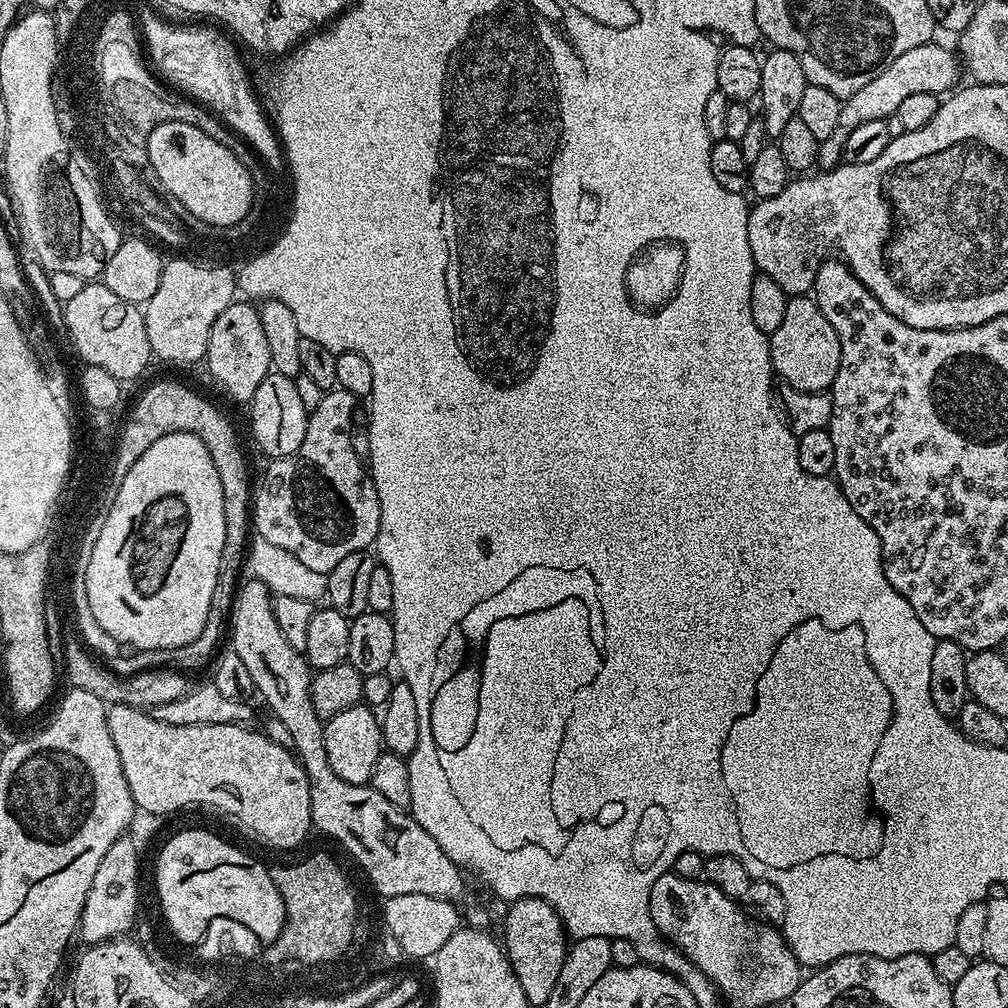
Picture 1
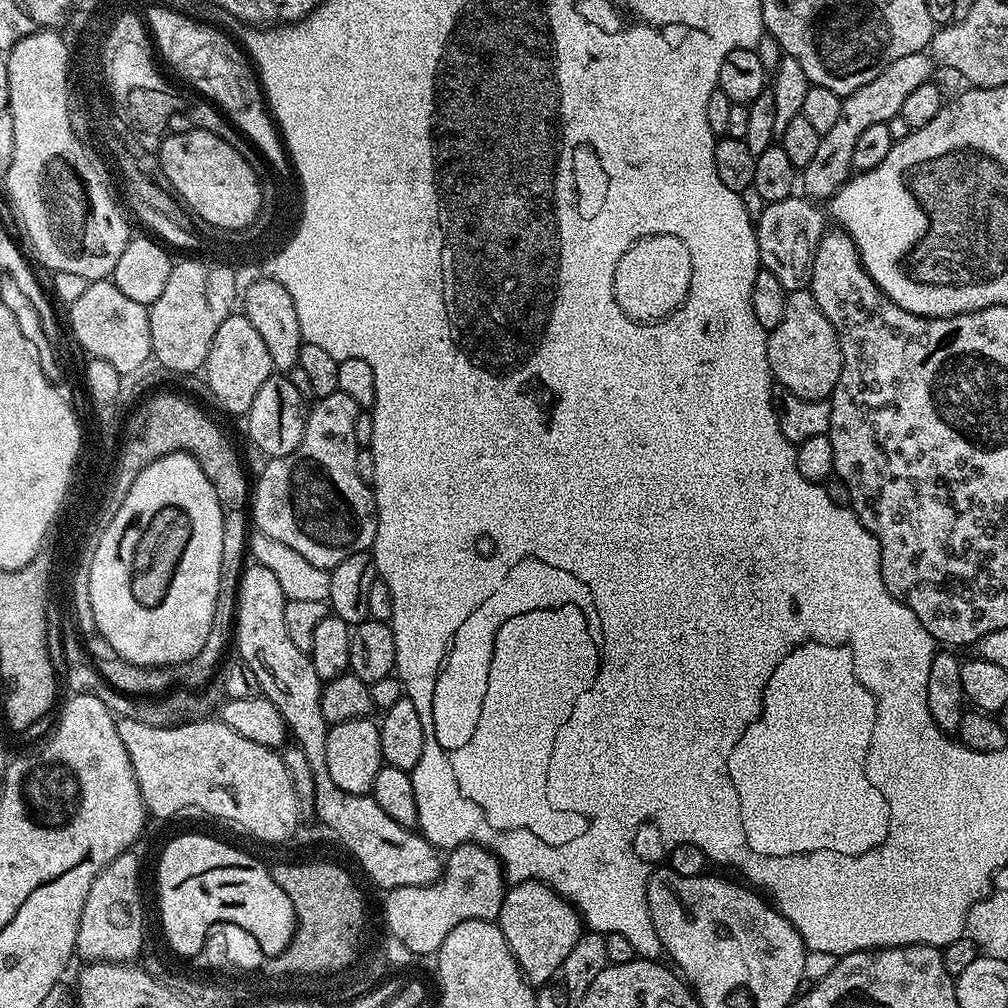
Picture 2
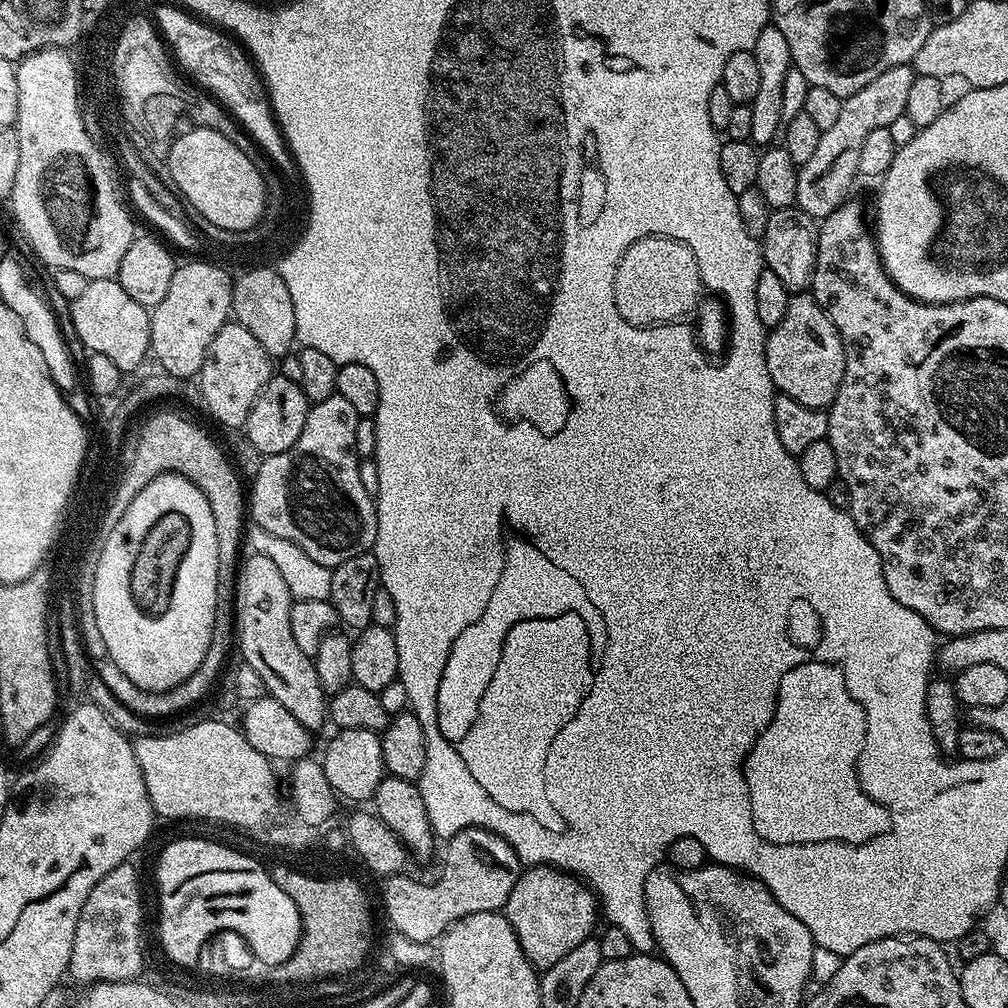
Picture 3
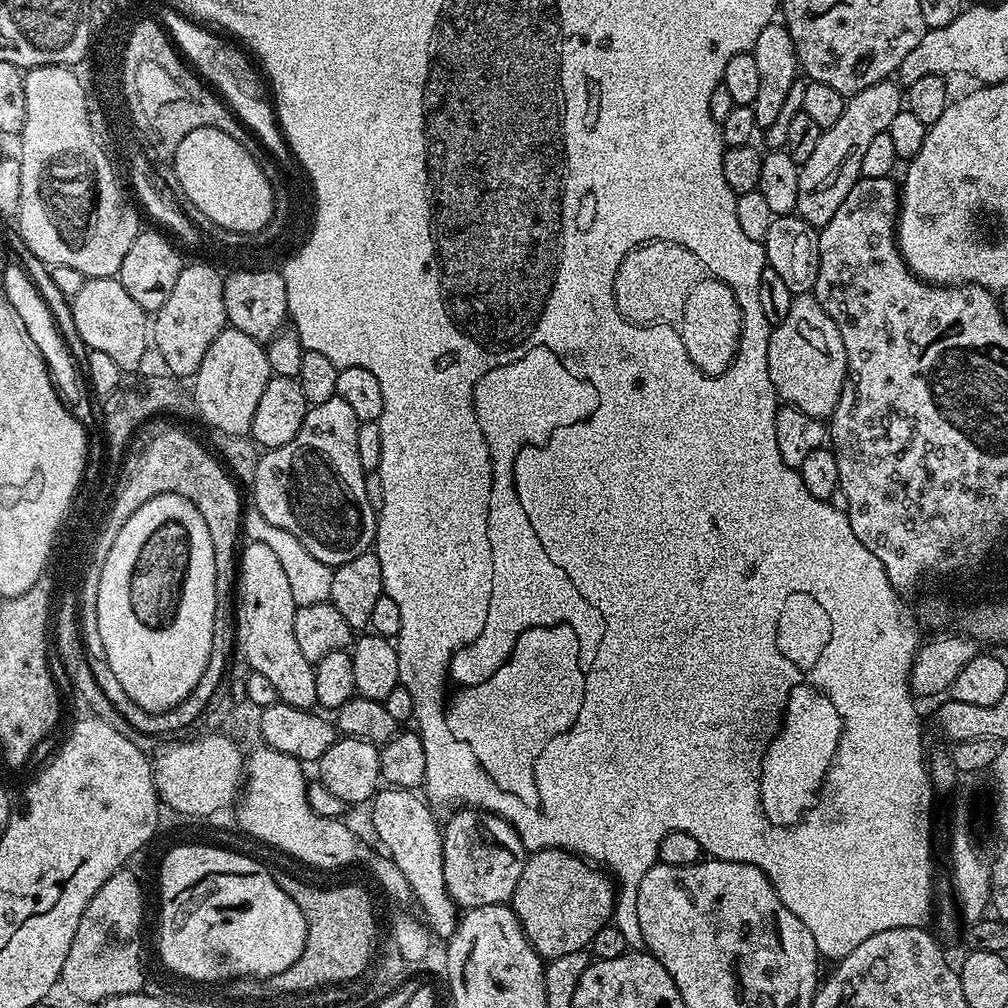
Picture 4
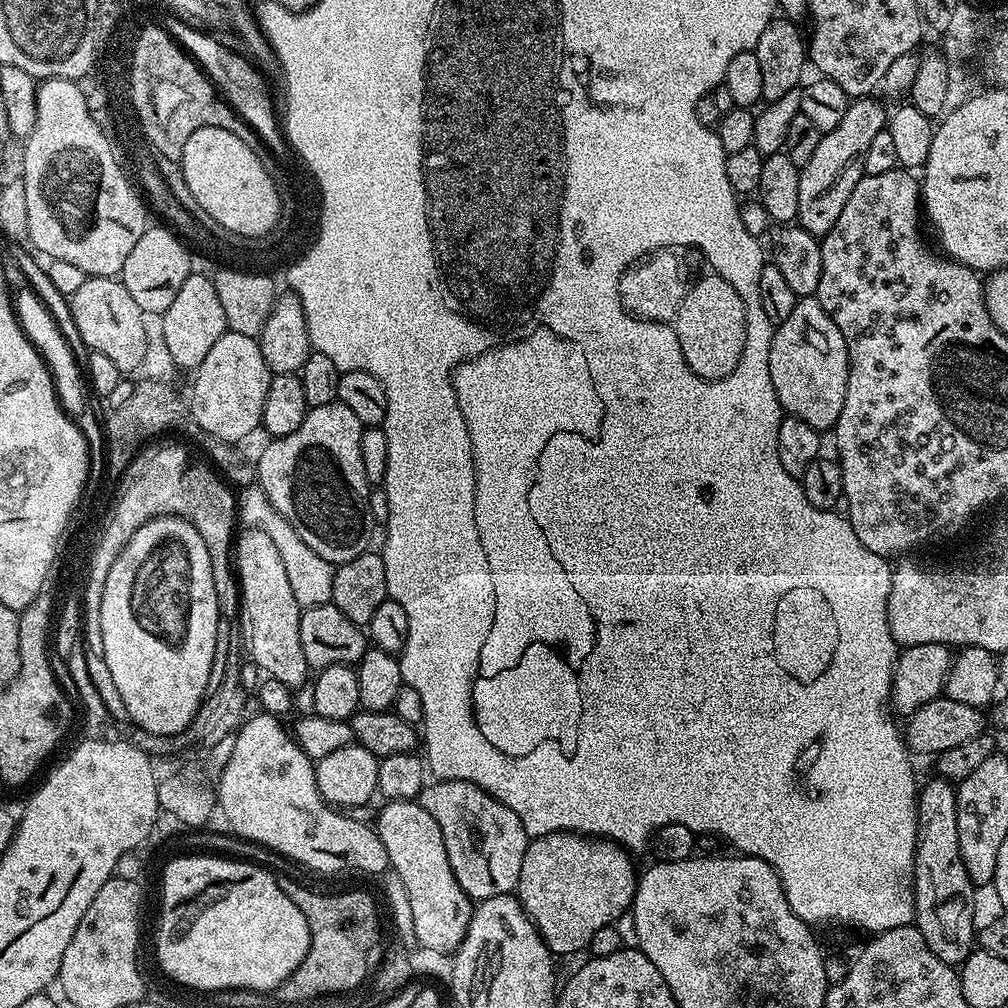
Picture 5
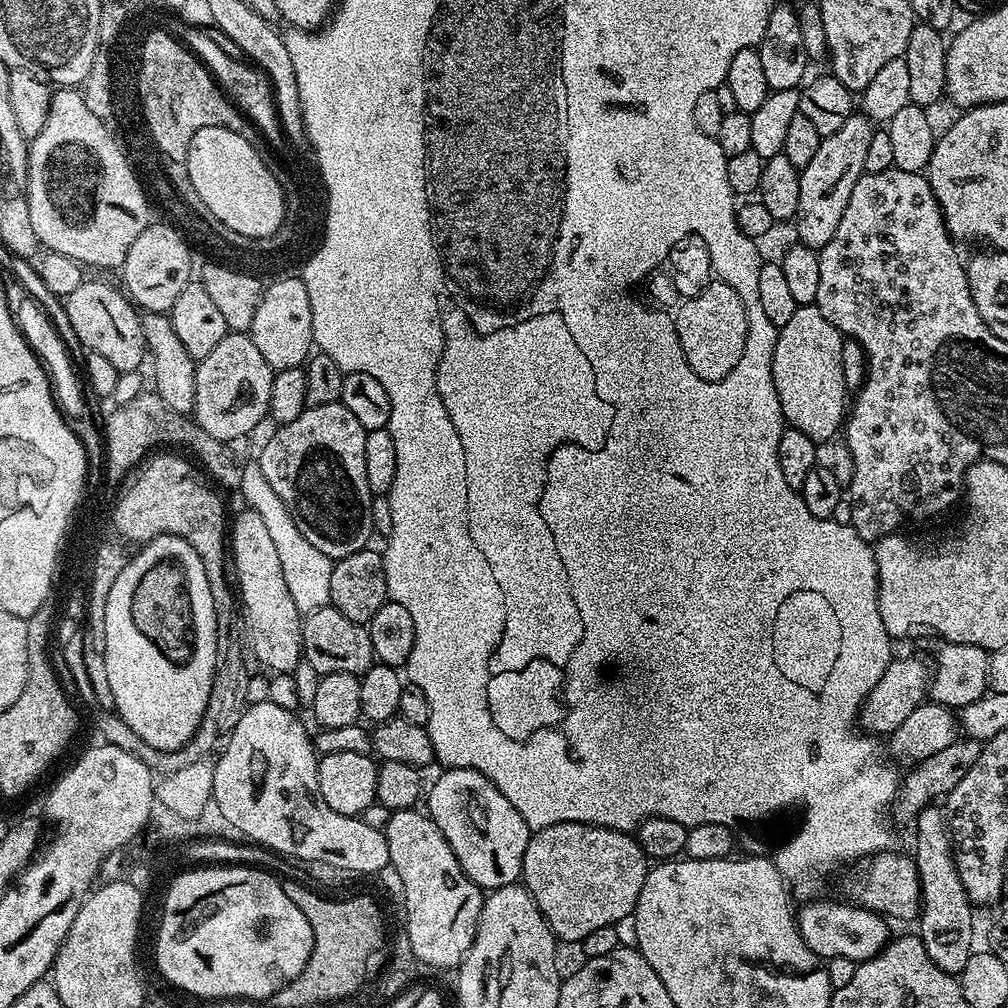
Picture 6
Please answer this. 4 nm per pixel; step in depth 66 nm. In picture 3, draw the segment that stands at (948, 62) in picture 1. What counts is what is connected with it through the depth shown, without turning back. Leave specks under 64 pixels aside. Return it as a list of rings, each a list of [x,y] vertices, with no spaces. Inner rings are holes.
[[[899,64],[874,78],[874,82],[862,86],[854,94],[843,97],[844,105],[830,130],[820,133],[818,147],[815,148],[810,162],[799,165],[798,194],[795,207],[811,216],[813,221],[825,220],[838,206],[849,199],[852,183],[858,180],[858,158],[862,151],[862,142],[870,130],[888,128],[906,110],[906,98],[910,86],[914,86],[917,75],[911,64]]]

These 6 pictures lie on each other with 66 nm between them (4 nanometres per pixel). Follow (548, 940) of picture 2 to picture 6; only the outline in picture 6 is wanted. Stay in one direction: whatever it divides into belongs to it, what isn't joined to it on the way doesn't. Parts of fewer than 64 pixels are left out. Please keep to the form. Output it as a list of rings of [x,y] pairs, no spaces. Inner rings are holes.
[[[558,822],[554,826],[537,828],[529,835],[520,875],[557,941],[564,943],[565,940],[576,946],[586,934],[594,934],[594,930],[602,930],[602,926],[619,925],[619,920],[627,916],[629,919],[635,913],[638,894],[642,894],[649,867],[649,857],[645,856],[635,835],[597,824]]]

